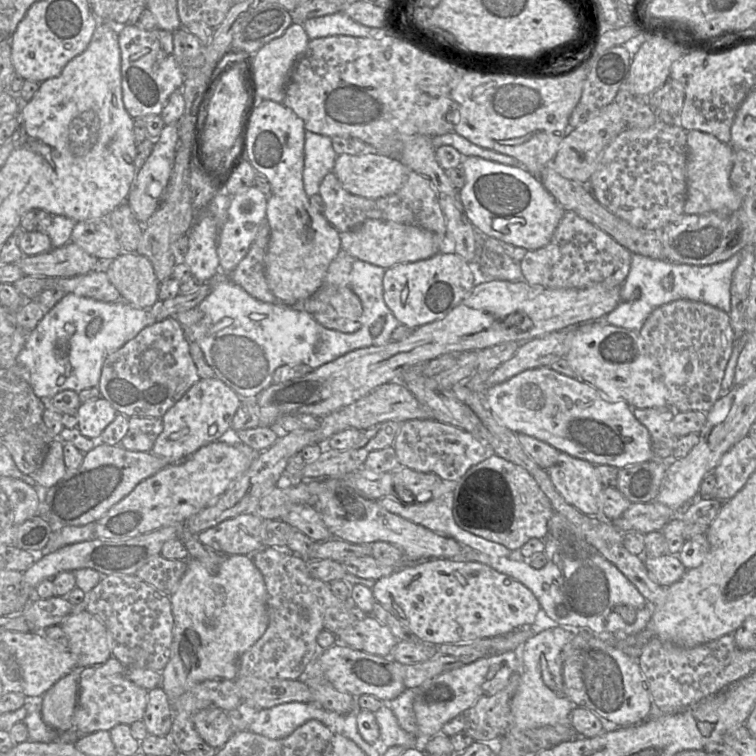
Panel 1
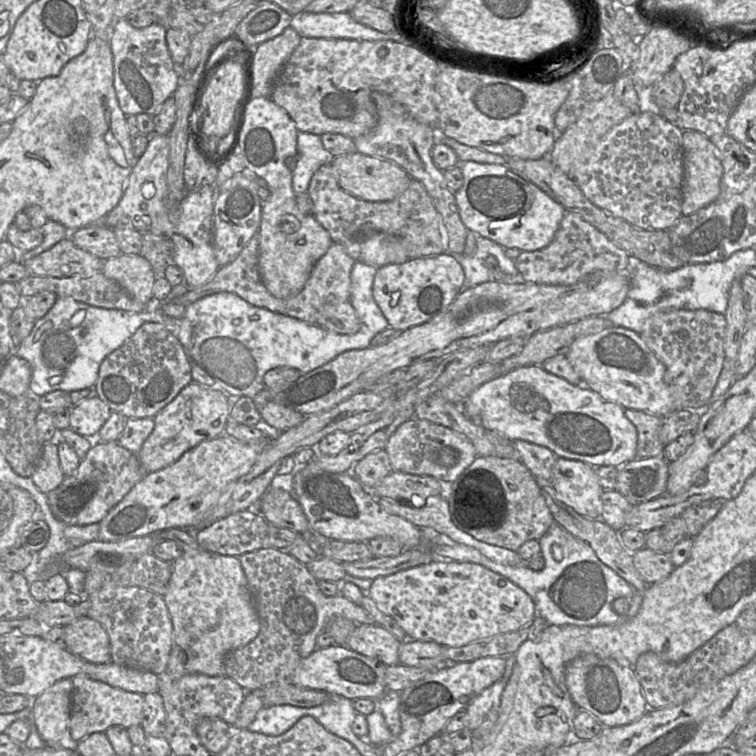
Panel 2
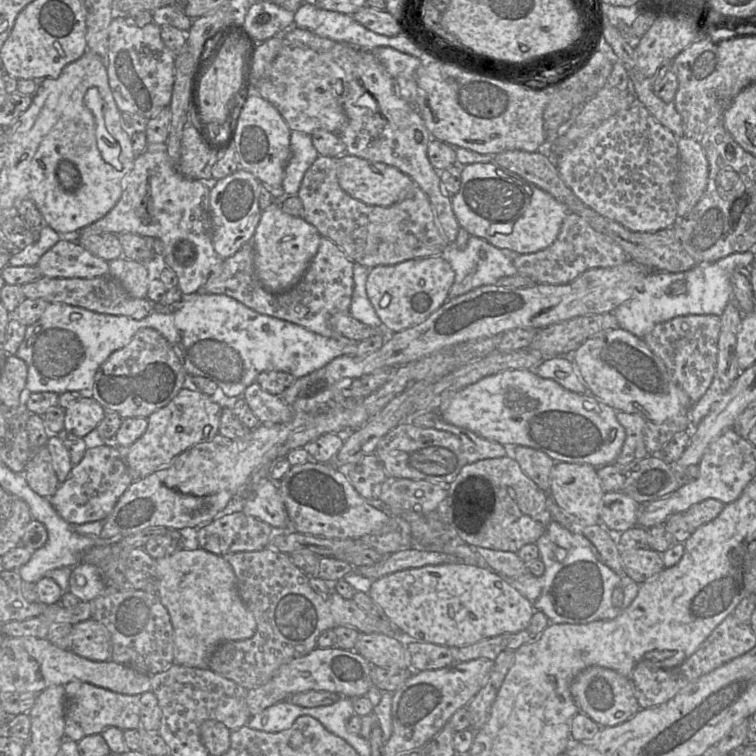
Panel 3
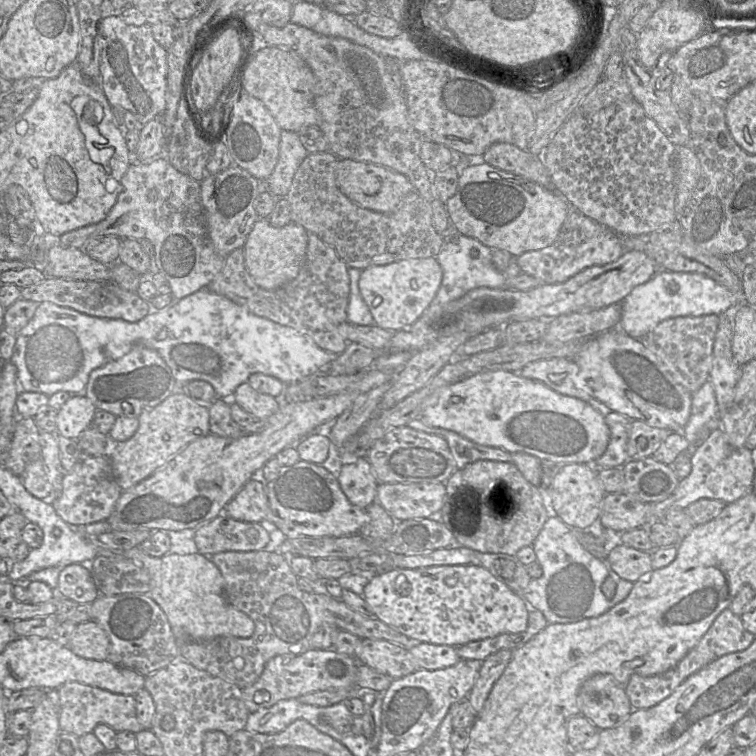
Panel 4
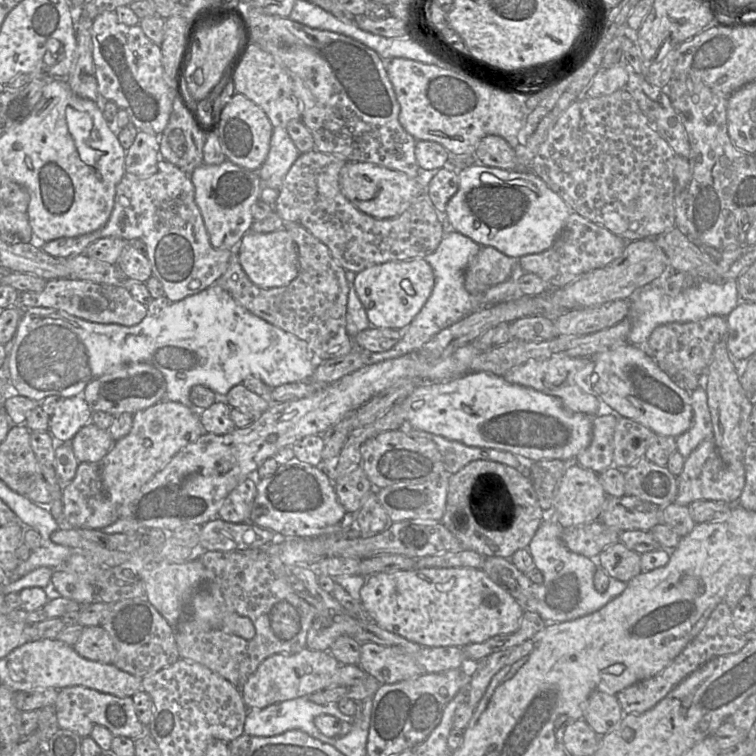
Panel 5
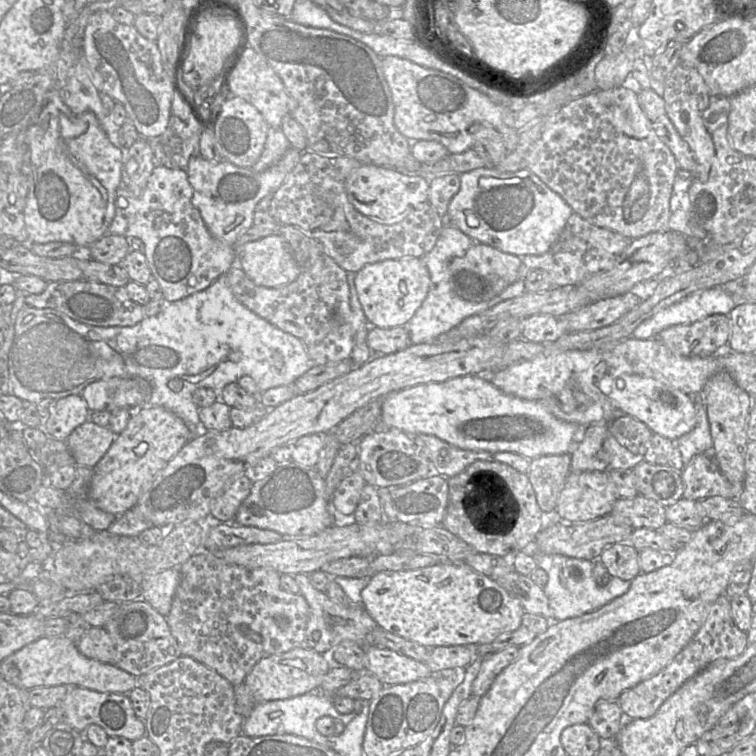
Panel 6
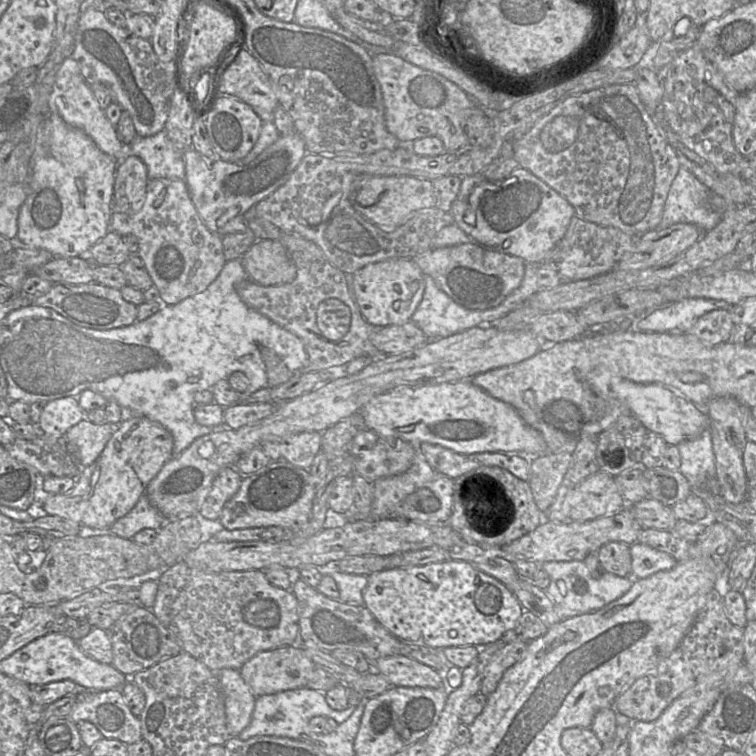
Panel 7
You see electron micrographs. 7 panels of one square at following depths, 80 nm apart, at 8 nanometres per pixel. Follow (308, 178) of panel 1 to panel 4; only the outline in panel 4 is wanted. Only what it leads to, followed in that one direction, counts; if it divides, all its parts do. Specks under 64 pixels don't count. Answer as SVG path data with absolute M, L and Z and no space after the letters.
M282 131L279 145L279 157L272 174L263 183L275 197L285 197L294 174L308 155L296 132Z

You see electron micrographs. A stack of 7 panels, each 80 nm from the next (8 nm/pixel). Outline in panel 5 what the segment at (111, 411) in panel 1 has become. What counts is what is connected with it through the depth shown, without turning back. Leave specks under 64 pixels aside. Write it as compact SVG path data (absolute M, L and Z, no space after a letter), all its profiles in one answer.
M82 395L66 398L50 416L48 432L56 441L71 441L91 421L92 413Z

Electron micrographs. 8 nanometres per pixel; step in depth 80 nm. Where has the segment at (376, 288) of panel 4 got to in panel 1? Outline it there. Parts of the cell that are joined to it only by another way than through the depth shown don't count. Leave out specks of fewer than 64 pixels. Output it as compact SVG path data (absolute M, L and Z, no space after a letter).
M442 251L428 259L397 264L386 269L383 296L386 305L401 325L417 328L444 318L477 283L478 274L471 263L453 251Z

